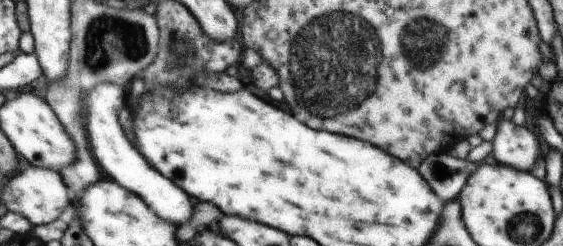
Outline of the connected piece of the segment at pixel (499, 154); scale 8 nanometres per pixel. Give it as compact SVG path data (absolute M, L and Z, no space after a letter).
M510 120L496 122L491 139L491 153L496 163L514 170L532 170L540 156L540 137L524 125L515 125Z

